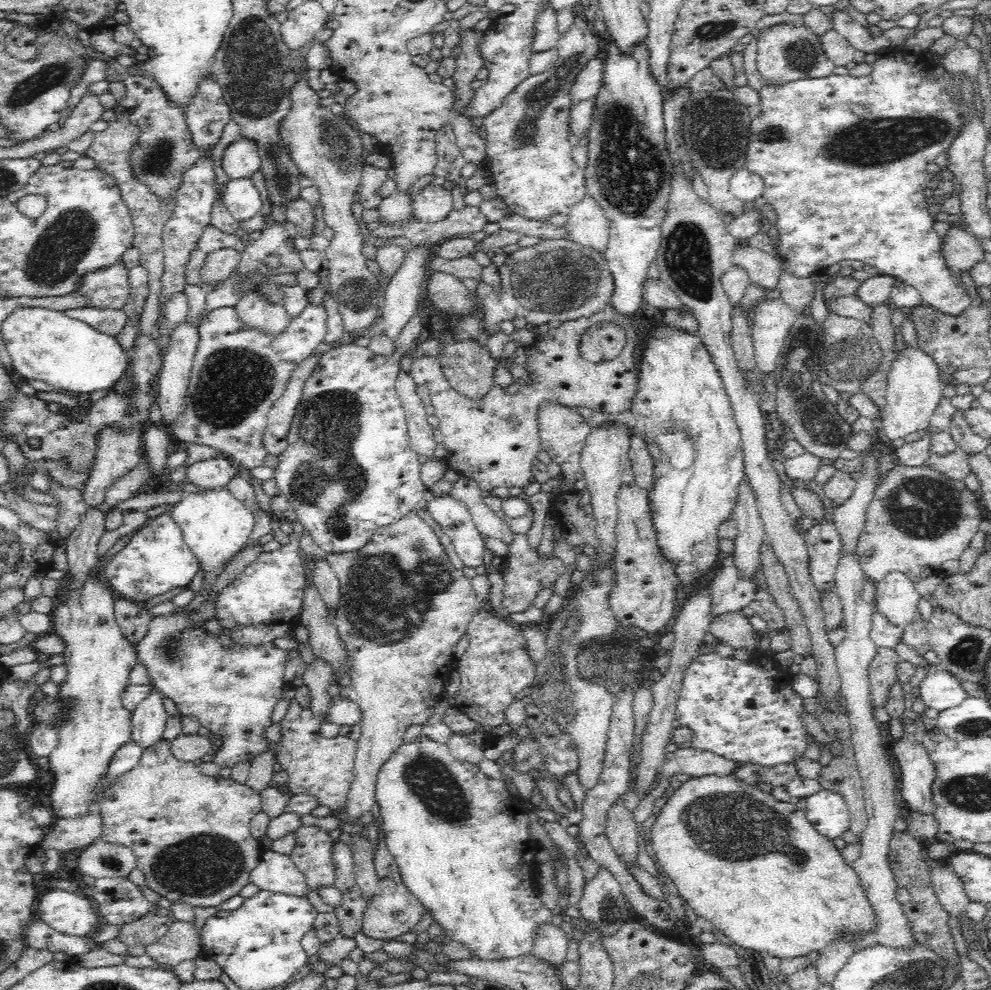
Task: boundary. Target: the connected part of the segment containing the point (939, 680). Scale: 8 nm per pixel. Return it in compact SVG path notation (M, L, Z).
M928 668L924 680L917 688L920 689L920 701L930 707L928 710L936 710L939 714L968 698L960 680L942 668Z

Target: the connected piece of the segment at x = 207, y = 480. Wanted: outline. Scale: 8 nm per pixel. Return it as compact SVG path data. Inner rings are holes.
M228 457L203 459L187 463L186 478L190 487L200 489L220 488L227 486L230 479L237 473L238 466Z

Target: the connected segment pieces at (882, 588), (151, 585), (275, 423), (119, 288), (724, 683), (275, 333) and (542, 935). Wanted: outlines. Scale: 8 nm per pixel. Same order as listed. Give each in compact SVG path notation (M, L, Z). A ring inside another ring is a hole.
M900 571L888 572L876 584L876 607L888 621L899 627L910 624L918 613L922 597L908 575Z
M168 512L151 519L150 524L134 532L131 541L112 558L102 572L104 580L118 598L145 604L153 597L174 588L190 585L200 561L184 542L183 532Z
M322 353L320 355L312 354L308 359L304 359L298 364L298 368L292 372L292 376L286 384L284 394L276 400L274 406L268 411L268 426L264 434L264 446L268 454L278 457L281 452L284 452L287 445L285 438L301 397L301 388L320 356Z
M122 260L106 271L94 272L83 279L83 286L74 293L84 293L90 297L91 306L100 308L122 309L130 296L131 289L129 284L128 269L122 266Z
M715 651L696 656L683 676L675 712L680 727L692 730L690 749L709 751L742 764L762 764L766 767L794 764L796 756L804 756L813 737L801 720L803 699L790 686L793 674L794 669L781 668L771 653L764 653L756 663L743 662L733 656L722 657Z
M255 292L242 296L234 307L244 330L255 330L266 337L282 337L288 332L290 315L284 307L264 304Z
M542 924L534 932L534 950L532 954L549 963L552 967L560 968L566 961L568 952L568 938L558 925Z

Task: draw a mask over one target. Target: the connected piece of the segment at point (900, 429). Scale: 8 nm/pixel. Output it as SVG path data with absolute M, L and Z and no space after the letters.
M919 344L900 349L887 378L887 404L884 406L880 424L883 436L894 441L916 430L927 429L938 401L943 397L942 390L945 385L940 379L939 365L935 358L927 354Z

